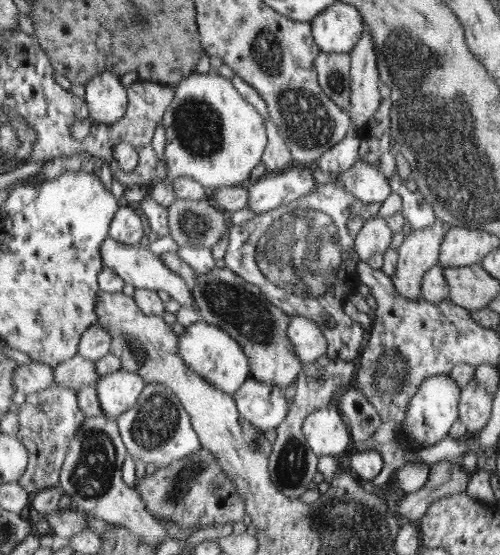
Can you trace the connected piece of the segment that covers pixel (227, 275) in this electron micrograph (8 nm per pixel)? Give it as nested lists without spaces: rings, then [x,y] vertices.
[[[215,267],[208,273],[198,274],[191,292],[200,319],[223,329],[239,343],[248,358],[250,377],[283,389],[295,383],[304,363],[296,355],[287,334],[291,317],[272,305],[255,285],[238,277],[231,269]]]

